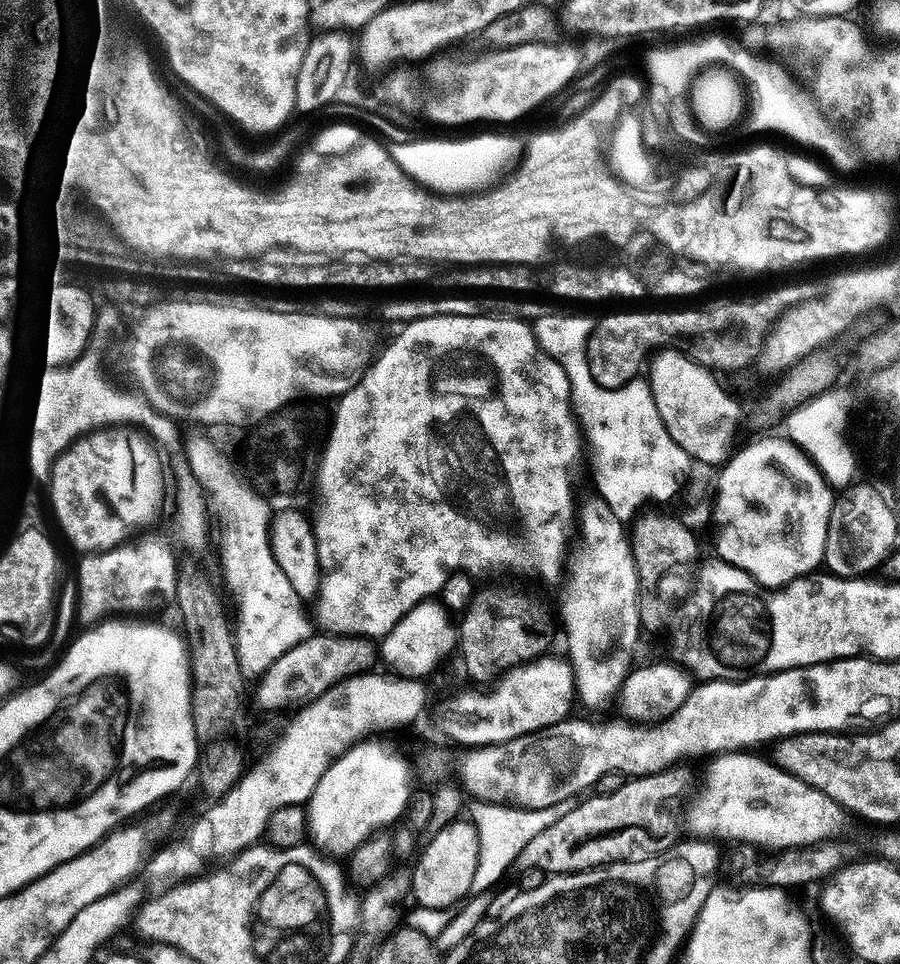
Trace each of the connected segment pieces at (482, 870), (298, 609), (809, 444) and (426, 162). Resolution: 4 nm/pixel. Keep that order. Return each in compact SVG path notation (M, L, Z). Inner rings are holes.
M478 800L470 810L470 820L479 836L479 862L471 882L473 893L493 889L496 882L509 871L520 851L544 828L552 826L568 811L567 803L560 802L544 808L517 808L515 805L493 804Z
M278 562L274 563L276 574L230 574L222 572L227 588L236 596L242 595L238 620L234 622L236 664L241 672L253 678L263 675L286 650L308 640L312 635L311 619L306 618L304 602L297 596L294 586L283 574Z
M829 390L823 392L821 396L815 396L813 400L806 401L802 406L793 408L782 421L782 432L787 439L800 447L800 451L815 464L816 469L824 475L824 479L828 481L833 489L843 490L853 483L856 472L856 460L854 451L849 444L849 437L846 433L849 431L849 401L846 399L845 393L837 390Z
M492 131L496 132L484 132L481 136L468 136L465 140L407 138L400 143L393 143L390 151L394 162L398 162L400 169L417 184L427 188L429 192L446 196L481 194L496 188L518 160L515 142L510 137L503 136L500 133L503 131Z

